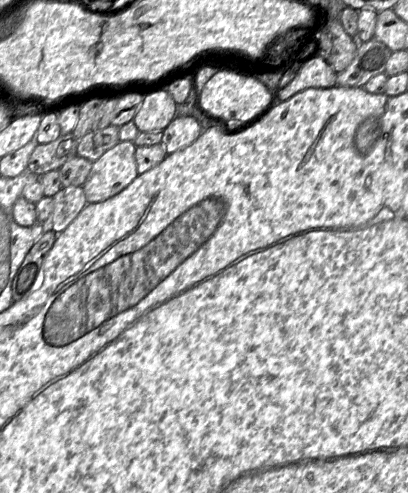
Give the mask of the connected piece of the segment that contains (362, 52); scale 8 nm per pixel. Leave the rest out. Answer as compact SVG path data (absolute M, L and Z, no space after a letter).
M374 37L359 43L351 64L337 73L336 86L363 87L372 77L385 72L386 63L392 51Z

